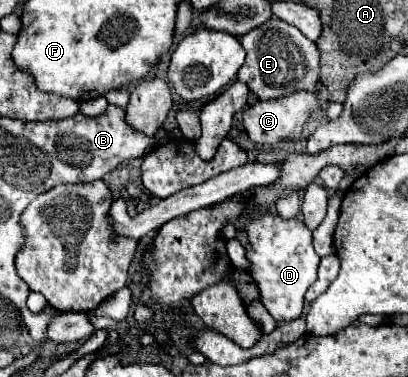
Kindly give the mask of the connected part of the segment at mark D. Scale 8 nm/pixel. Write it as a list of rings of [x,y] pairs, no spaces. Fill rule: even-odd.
[[[259,213],[247,219],[245,233],[249,239],[245,247],[245,257],[249,261],[247,273],[259,289],[259,299],[263,307],[277,323],[301,317],[305,293],[315,283],[319,267],[319,255],[311,245],[311,231],[297,217],[283,219],[279,215]]]

